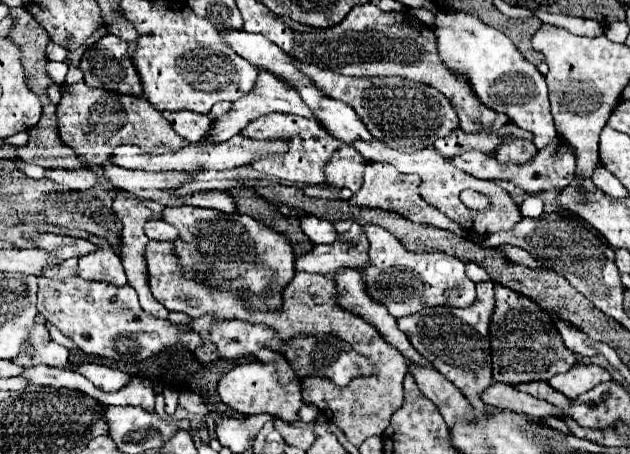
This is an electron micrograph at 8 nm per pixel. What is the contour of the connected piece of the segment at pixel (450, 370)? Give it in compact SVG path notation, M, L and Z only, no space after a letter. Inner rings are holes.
M493 282L477 284L477 300L465 308L451 306L433 306L417 314L403 316L397 320L399 330L407 334L411 344L419 354L423 354L447 380L451 380L467 400L471 400L473 410L483 416L491 416L495 408L483 404L481 394L491 386L491 344L489 344L489 324L495 310L495 292Z

